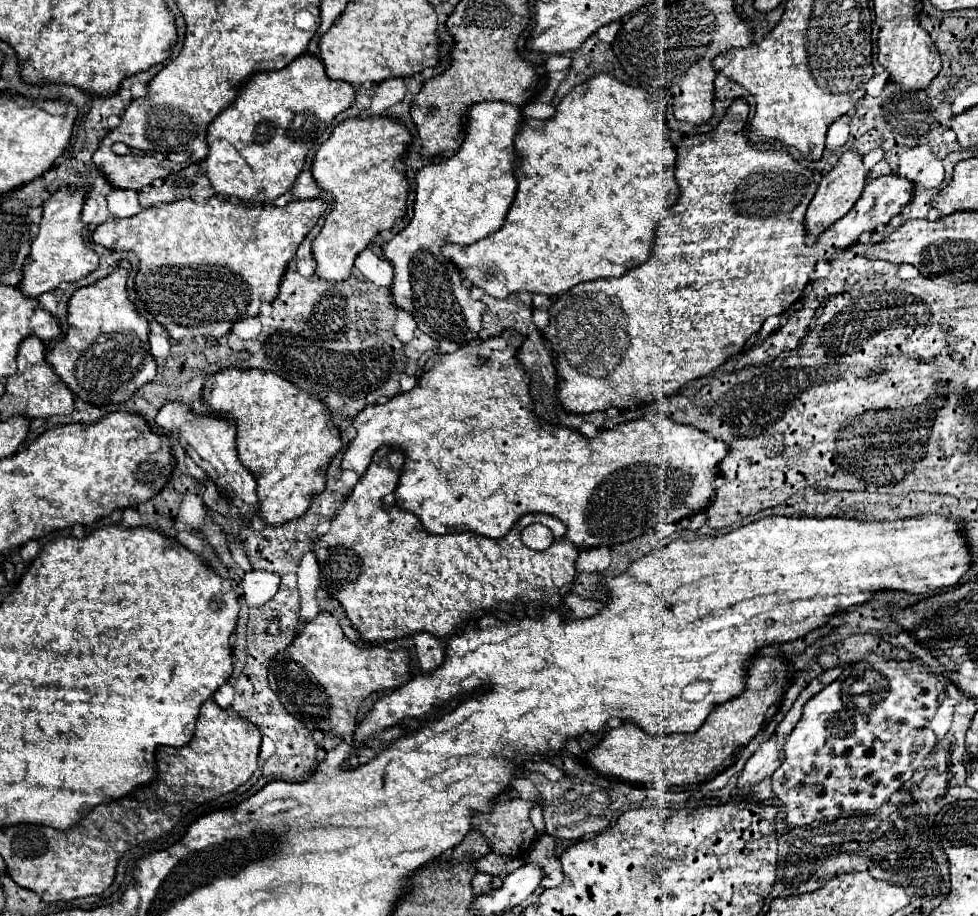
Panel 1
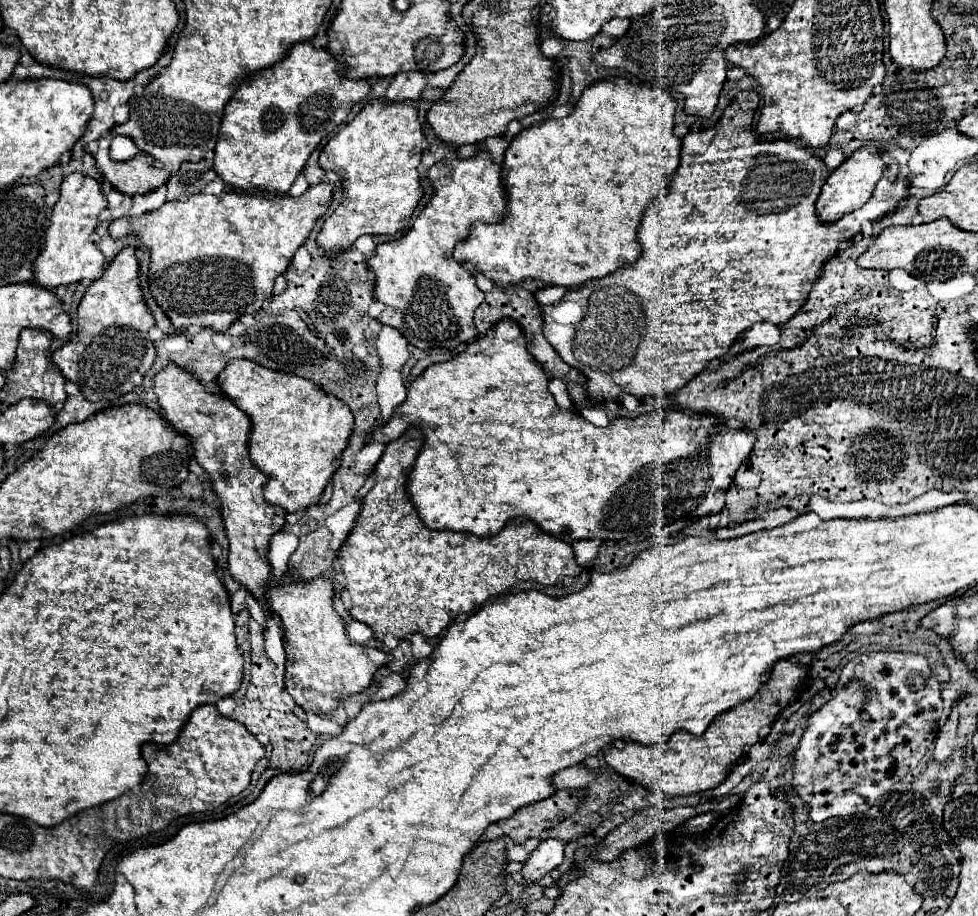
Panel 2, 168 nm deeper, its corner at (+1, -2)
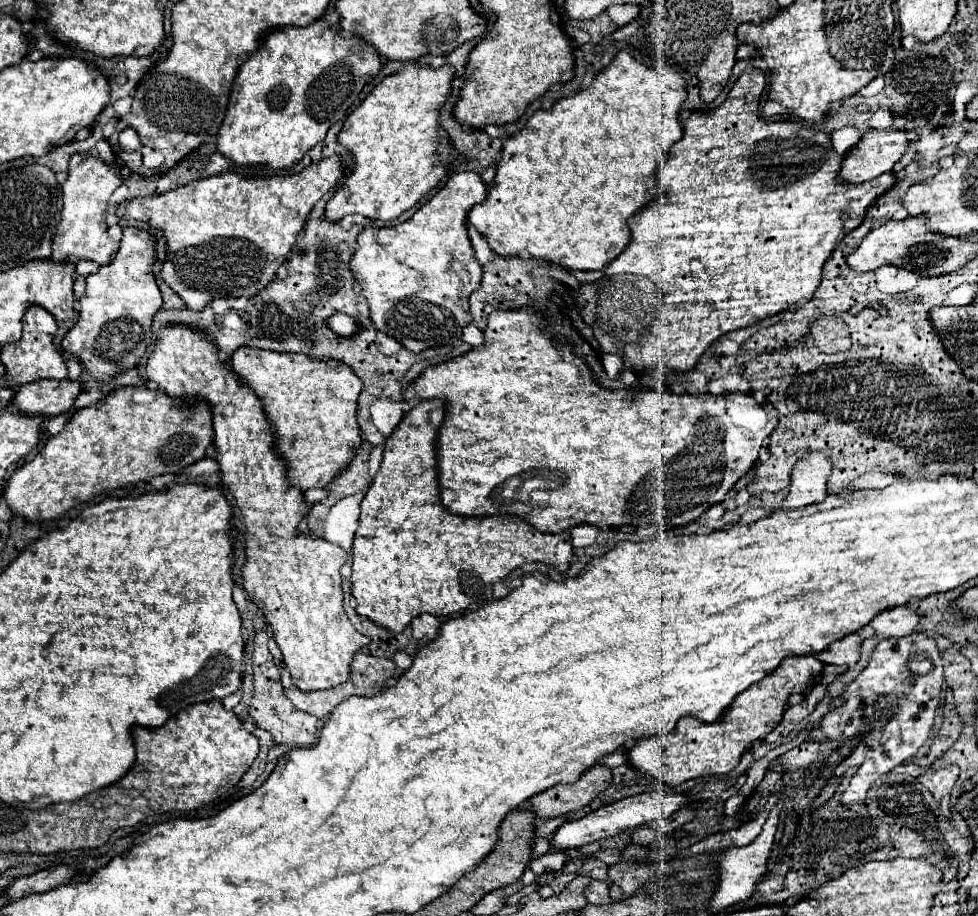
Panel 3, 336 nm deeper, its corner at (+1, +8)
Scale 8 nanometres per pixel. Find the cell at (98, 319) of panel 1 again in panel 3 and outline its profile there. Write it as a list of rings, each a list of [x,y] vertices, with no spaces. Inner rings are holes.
[[[124,228],[120,250],[116,252],[114,262],[102,266],[96,274],[86,276],[86,292],[80,298],[78,322],[64,336],[62,350],[76,356],[84,366],[86,374],[96,382],[112,382],[120,372],[136,368],[138,360],[146,354],[146,348],[152,344],[152,318],[162,306],[162,296],[152,272],[154,260],[156,260],[154,238],[146,230]]]

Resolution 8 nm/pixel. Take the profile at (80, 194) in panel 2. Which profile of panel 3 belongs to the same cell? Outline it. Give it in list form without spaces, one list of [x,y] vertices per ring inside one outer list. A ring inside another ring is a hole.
[[[74,154],[70,158],[70,174],[62,184],[64,190],[64,208],[60,214],[60,222],[56,226],[56,234],[52,238],[52,262],[78,262],[92,260],[100,266],[112,262],[118,242],[108,238],[106,228],[102,226],[104,212],[112,192],[122,184],[120,174],[114,174],[112,168],[100,158],[90,158],[82,154]]]

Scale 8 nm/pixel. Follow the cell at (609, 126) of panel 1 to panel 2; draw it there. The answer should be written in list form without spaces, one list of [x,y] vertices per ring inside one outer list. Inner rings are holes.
[[[624,78],[624,84],[616,84],[612,80],[604,80],[604,82],[596,82],[592,86],[588,86],[584,90],[584,94],[580,96],[580,100],[574,106],[574,112],[566,118],[556,118],[556,120],[546,120],[540,126],[530,126],[520,130],[520,134],[510,142],[506,154],[504,154],[504,164],[502,164],[502,184],[506,190],[506,218],[500,224],[474,224],[470,228],[470,236],[468,240],[464,240],[464,244],[460,242],[454,250],[454,258],[462,264],[466,264],[468,268],[476,272],[484,272],[486,276],[490,276],[498,286],[510,286],[510,284],[518,284],[526,278],[534,278],[534,280],[542,280],[546,284],[558,284],[558,286],[566,286],[566,288],[578,288],[582,286],[586,280],[594,280],[594,278],[602,278],[612,274],[614,270],[618,270],[624,264],[632,264],[640,258],[642,248],[636,240],[636,228],[640,224],[640,218],[644,214],[644,208],[656,200],[662,192],[668,190],[668,184],[680,164],[680,146],[682,140],[674,136],[672,128],[674,128],[674,112],[676,112],[676,102],[672,100],[672,96],[662,90],[662,88],[652,88],[652,86],[638,86],[632,84]]]

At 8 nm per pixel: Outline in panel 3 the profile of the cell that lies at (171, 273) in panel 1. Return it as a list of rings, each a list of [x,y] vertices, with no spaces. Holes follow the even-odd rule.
[[[338,156],[324,158],[306,170],[292,176],[268,176],[268,178],[244,178],[236,172],[226,172],[210,178],[196,180],[160,196],[134,198],[122,202],[116,208],[118,218],[140,220],[162,232],[168,246],[168,258],[162,264],[164,282],[184,300],[186,308],[202,310],[216,298],[252,298],[264,286],[268,286],[278,266],[290,254],[298,232],[302,230],[314,204],[344,176],[344,166]]]

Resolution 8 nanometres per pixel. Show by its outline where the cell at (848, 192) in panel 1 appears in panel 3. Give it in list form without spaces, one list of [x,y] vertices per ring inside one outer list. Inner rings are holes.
[[[868,130],[844,156],[838,180],[842,184],[862,184],[890,172],[906,152],[908,142],[904,130]]]

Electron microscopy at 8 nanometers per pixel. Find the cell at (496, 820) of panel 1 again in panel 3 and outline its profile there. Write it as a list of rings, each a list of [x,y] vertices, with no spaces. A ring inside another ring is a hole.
[[[592,766],[572,784],[558,784],[548,788],[534,798],[530,798],[530,810],[536,818],[556,818],[568,812],[580,810],[590,804],[602,790],[606,790],[612,782],[610,768]]]

